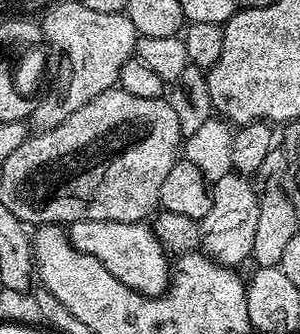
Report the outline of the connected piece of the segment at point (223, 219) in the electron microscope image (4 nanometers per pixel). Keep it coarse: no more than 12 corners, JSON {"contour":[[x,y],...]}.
{"contour":[[233,172],[213,183],[201,249],[238,268],[260,217],[255,183]]}

